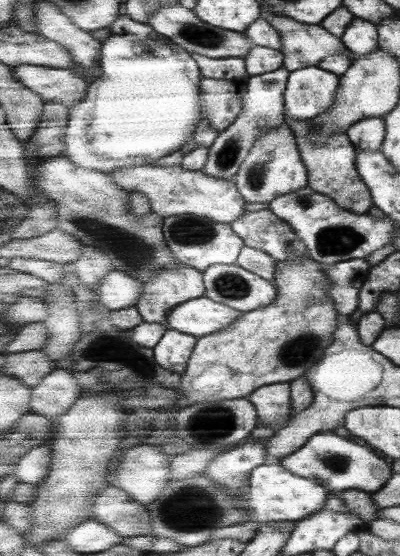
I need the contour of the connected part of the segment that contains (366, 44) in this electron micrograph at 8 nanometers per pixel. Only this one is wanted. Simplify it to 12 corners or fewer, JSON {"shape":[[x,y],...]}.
{"shape":[[355,17],[342,34],[358,57],[379,48],[378,26]]}

